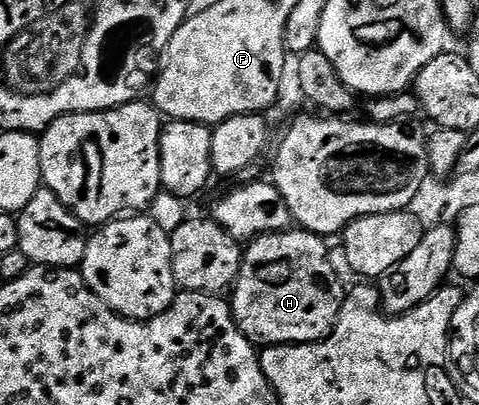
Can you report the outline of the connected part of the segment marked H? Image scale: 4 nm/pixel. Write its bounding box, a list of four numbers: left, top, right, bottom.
[232,230,344,344]

